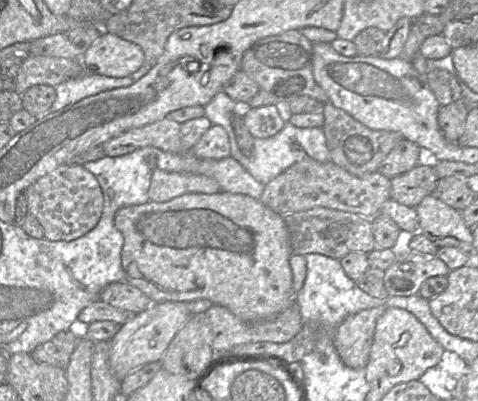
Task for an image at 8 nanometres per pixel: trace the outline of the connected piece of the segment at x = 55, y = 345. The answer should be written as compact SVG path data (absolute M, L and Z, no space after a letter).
M61 332L35 348L30 355L39 363L65 369L78 341L79 338L72 332Z

